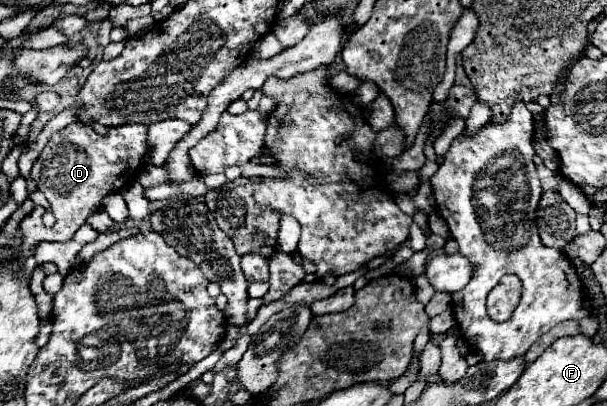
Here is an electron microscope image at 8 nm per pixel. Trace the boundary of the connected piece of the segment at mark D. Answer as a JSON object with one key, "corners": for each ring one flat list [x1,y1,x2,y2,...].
{"corners":[[75,122,65,130,53,134,31,170,31,178,51,202,51,210,57,218,57,224,49,230,45,240,67,242,69,238,73,238,73,234,85,224,85,220,99,210,101,200,109,192,121,190,125,186,125,168,127,184,133,182,145,152,147,126,141,124,109,128,107,136,99,136,91,126,81,126]]}

